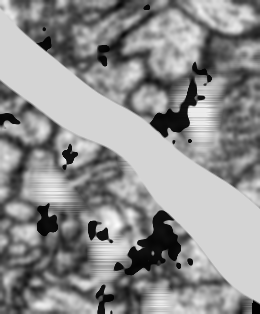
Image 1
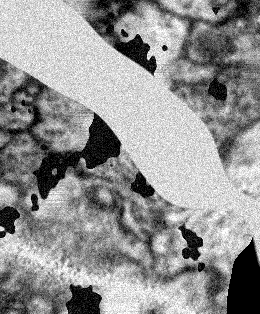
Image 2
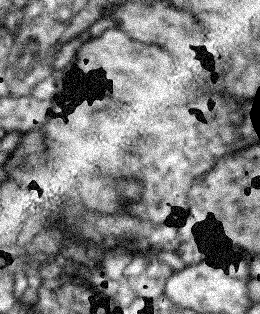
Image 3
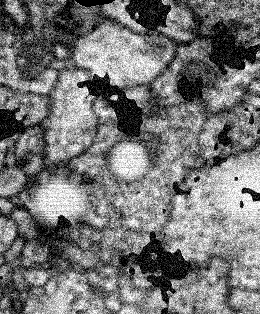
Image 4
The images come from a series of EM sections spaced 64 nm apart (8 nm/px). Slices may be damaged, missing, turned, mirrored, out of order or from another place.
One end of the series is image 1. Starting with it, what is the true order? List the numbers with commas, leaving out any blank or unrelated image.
1, 2, 3, 4

